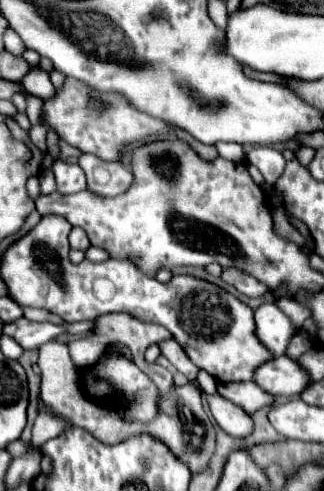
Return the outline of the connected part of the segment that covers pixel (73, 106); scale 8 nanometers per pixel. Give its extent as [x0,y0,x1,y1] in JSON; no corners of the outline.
[29,77,170,161]

